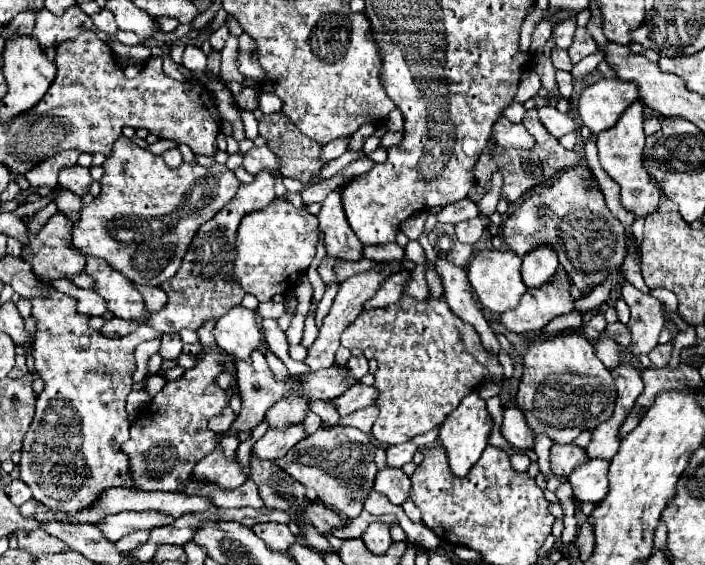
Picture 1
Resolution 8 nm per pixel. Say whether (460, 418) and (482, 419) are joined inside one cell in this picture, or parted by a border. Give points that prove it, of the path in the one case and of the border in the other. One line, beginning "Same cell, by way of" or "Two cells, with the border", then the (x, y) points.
Same cell, by way of (473, 421)

